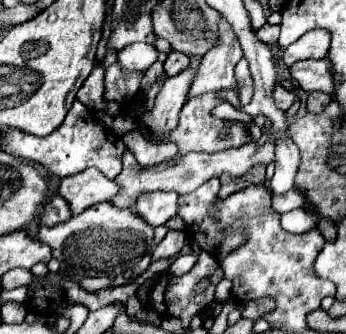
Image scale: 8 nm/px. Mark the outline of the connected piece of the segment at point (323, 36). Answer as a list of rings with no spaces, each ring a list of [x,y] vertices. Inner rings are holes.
[[[314,29],[294,41],[290,47],[284,49],[284,63],[294,65],[296,61],[306,59],[324,59],[330,47],[330,33],[326,29]]]

